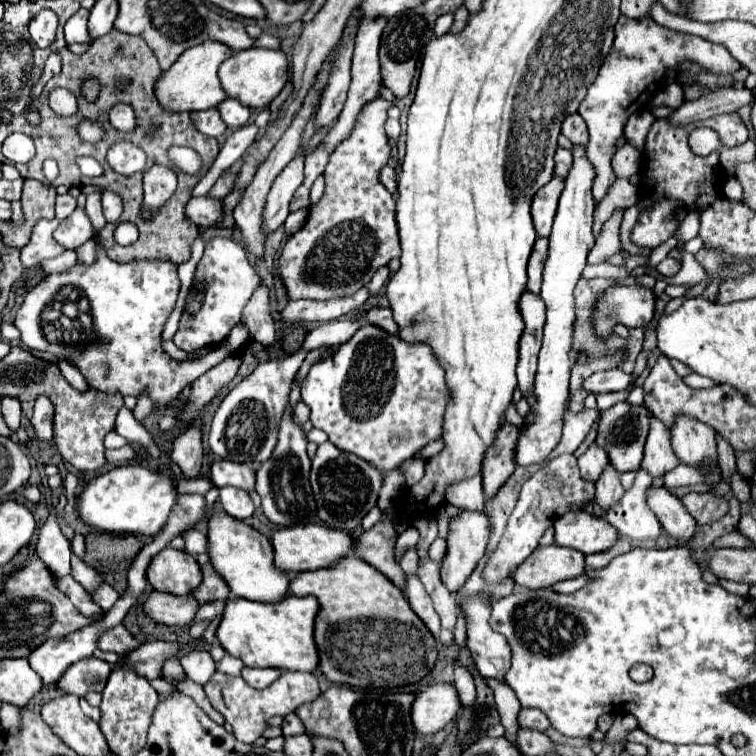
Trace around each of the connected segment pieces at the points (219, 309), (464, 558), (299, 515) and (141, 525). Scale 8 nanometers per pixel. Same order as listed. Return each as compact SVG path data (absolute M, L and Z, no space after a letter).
M210 238L206 242L204 256L198 262L194 272L194 284L200 284L200 282L204 284L202 304L198 312L182 314L178 332L174 334L174 344L188 354L212 348L228 336L228 332L240 322L242 310L252 298L254 290L260 286L260 276L250 264L246 248L242 244L230 238Z
M460 510L458 518L450 522L450 532L446 538L446 556L442 560L442 582L452 590L458 592L458 588L468 580L476 564L486 554L486 544L490 540L490 520L484 512L472 512L472 510Z
M288 404L278 432L278 444L258 470L258 494L262 498L262 512L264 516L276 526L296 526L314 522L316 518L316 502L310 488L310 458L306 454L308 438L300 424L294 422L294 408Z
M124 464L90 480L80 494L78 510L82 520L94 530L156 536L166 526L178 498L180 492L176 490L172 474L166 470L154 470L142 464Z

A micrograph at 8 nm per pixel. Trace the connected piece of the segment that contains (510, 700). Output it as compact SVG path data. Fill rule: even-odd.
M484 678L484 680L494 690L496 708L498 708L498 714L500 714L500 724L506 728L506 736L512 742L516 742L516 738L514 738L514 732L518 730L516 716L518 716L518 712L522 708L518 704L518 698L514 696L514 692L502 680L496 680L496 678Z

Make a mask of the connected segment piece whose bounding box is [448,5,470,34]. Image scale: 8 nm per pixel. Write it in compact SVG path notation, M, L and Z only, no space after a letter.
M464 5L460 6L460 8L457 8L453 14L454 22L448 32L450 34L456 34L461 32L464 29L464 26L466 26L466 20L468 20L468 16L470 15Z

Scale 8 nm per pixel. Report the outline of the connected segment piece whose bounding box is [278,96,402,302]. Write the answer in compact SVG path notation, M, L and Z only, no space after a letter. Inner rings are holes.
M382 96L370 100L360 110L354 130L330 154L324 170L326 190L310 210L306 224L282 248L278 276L288 300L330 300L352 296L364 288L380 266L400 256L396 226L396 200L380 182L380 170L391 154L384 129L386 110L392 102Z

